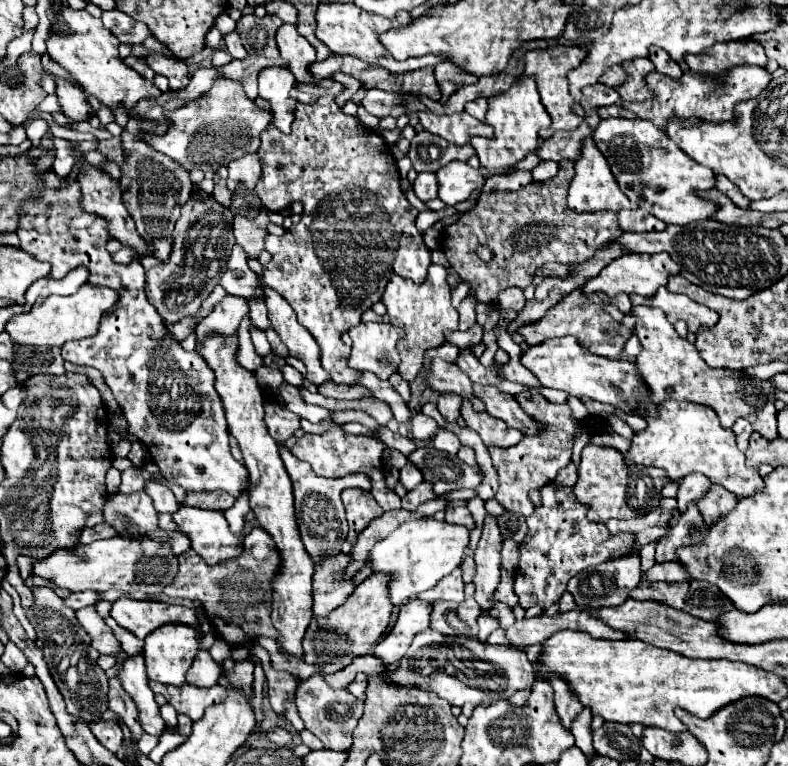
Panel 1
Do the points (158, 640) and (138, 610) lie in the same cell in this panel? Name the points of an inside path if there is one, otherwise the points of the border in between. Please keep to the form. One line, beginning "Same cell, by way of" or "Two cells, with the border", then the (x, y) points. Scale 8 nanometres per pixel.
Two cells, with the border (144, 640), (149, 633), (156, 631), (163, 625), (181, 624), (192, 627), (196, 631), (196, 638), (199, 644)

